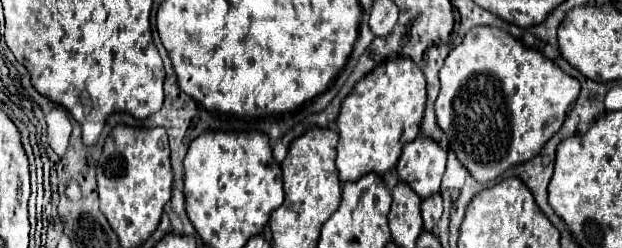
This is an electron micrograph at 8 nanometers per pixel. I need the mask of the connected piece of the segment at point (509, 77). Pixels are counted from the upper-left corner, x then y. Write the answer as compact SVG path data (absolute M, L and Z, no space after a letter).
M475 26L467 32L463 42L453 48L441 68L441 92L435 102L435 116L439 128L449 140L449 148L461 164L479 182L493 182L507 168L531 160L539 154L545 142L561 128L567 112L579 96L579 82L561 72L535 48L507 36L493 26Z

